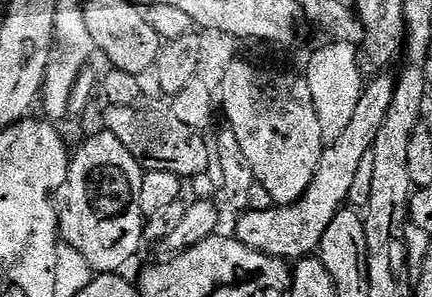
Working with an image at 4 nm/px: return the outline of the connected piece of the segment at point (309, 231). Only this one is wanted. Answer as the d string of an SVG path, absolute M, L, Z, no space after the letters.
M394 76L371 79L348 128L333 141L333 145L331 143L325 149L319 172L307 193L284 208L273 206L245 211L245 215L236 224L235 238L255 252L267 254L276 260L286 258L296 262L317 253L334 216L349 203L348 198L355 192L361 178L365 179L375 165L373 150L378 138L383 135L385 120L389 117L397 87Z

